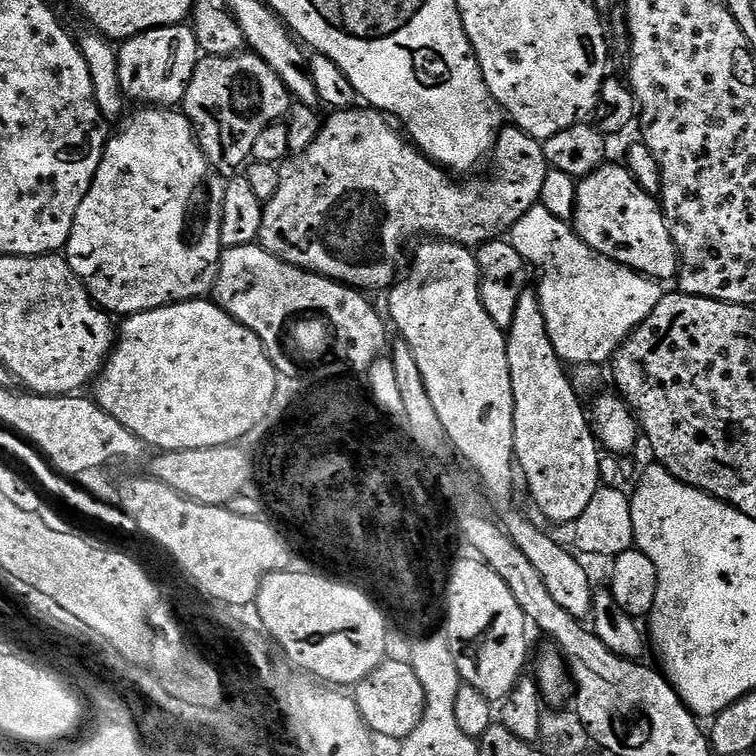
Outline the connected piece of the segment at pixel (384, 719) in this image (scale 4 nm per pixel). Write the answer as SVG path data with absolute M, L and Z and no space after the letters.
M385 659L360 684L355 685L354 699L362 718L377 737L385 736L388 740L403 742L408 735L422 722L424 713L424 691L418 674L408 664L407 659Z

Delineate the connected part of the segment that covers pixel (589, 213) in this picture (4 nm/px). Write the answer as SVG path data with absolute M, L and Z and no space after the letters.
M605 162L577 183L576 232L586 246L622 266L651 276L653 280L675 281L678 276L678 257L659 199L644 190L626 167L612 163Z

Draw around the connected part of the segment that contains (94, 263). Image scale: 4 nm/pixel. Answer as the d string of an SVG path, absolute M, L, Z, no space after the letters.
M140 106L137 112L129 111L120 120L116 129L116 136L109 135L104 145L102 162L94 174L94 182L82 198L82 206L78 206L78 214L74 214L74 226L70 230L70 238L66 249L68 265L72 273L80 279L87 288L92 299L99 307L109 314L120 318L133 316L136 312L145 312L161 308L163 304L180 304L184 300L204 298L213 291L216 283L216 265L220 263L220 239L222 238L222 202L224 201L225 177L208 163L208 154L200 148L200 142L192 121L183 111L173 110L171 107Z

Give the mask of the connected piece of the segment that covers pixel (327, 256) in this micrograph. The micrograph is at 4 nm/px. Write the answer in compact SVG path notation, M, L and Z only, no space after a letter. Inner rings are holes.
M353 106L351 108L342 108L331 113L329 120L325 119L320 126L320 132L310 142L310 146L304 152L297 152L287 162L279 165L280 181L278 190L274 198L270 198L264 204L264 213L262 214L262 226L260 227L260 239L258 241L261 248L265 248L270 254L274 254L282 262L293 264L295 268L301 268L307 272L318 272L321 276L328 276L331 280L338 280L342 284L349 284L352 288L369 290L368 288L391 289L394 279L397 277L396 259L400 256L400 251L404 248L407 240L415 241L420 237L439 238L441 240L450 240L457 244L465 246L479 246L488 240L495 240L503 237L539 201L542 194L542 185L546 182L546 174L550 170L546 158L544 157L544 146L539 140L528 136L523 130L515 126L501 127L494 149L494 161L496 160L496 169L492 172L492 180L468 180L464 185L460 185L455 175L449 174L441 165L431 161L411 139L405 138L399 131L395 132L386 119L385 113L379 110L373 110L368 106ZM336 208L336 216L340 221L337 224L328 224L328 219L332 216L332 211Z

